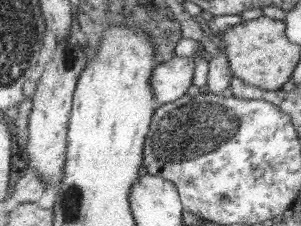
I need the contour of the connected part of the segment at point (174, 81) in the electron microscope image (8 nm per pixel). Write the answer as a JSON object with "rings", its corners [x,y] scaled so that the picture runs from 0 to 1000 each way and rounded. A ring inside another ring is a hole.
{"rings":[[[645,248],[568,257],[522,283],[505,332],[522,469],[542,469],[615,429],[641,376],[651,261]]]}

